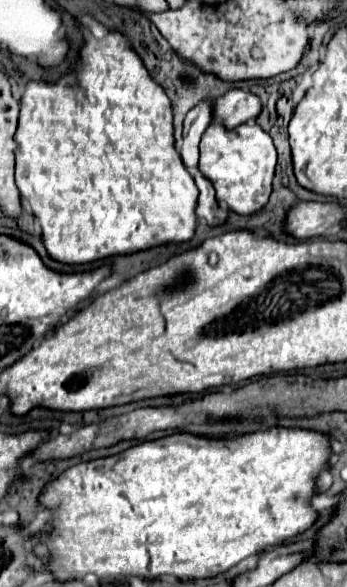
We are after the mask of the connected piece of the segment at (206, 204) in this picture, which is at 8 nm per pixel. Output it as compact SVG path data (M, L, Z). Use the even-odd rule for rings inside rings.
M200 173L194 177L194 181L196 181L198 189L200 189L198 209L196 209L198 217L202 217L202 219L206 221L206 225L210 225L210 227L218 227L218 225L226 223L226 219L228 219L228 209L224 209L224 205L218 203L218 199L216 199L216 195L214 195L212 183L210 183L206 177L202 177Z

